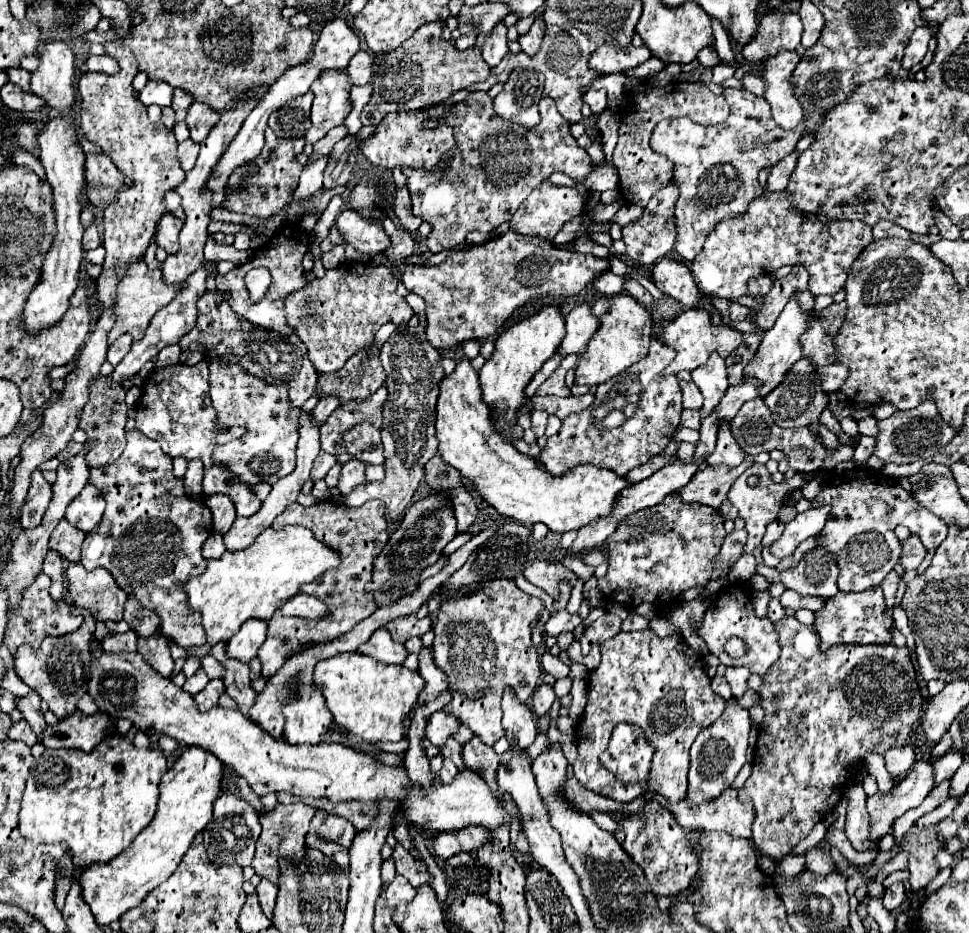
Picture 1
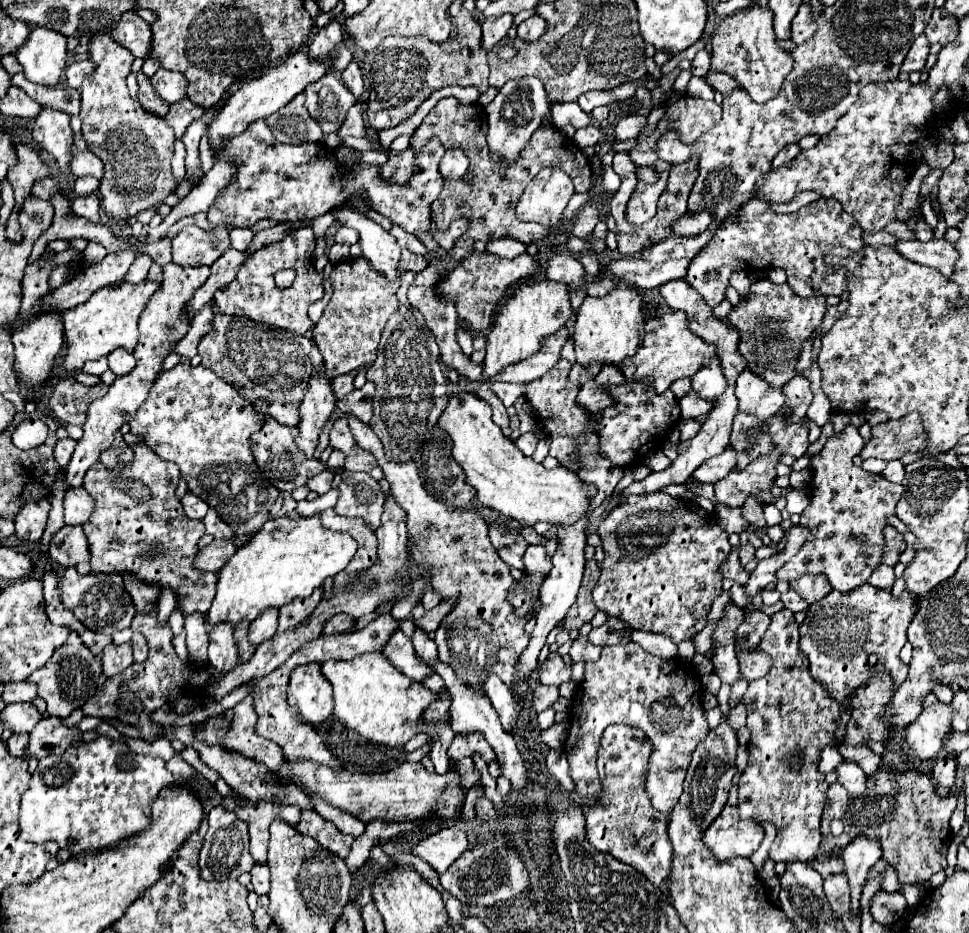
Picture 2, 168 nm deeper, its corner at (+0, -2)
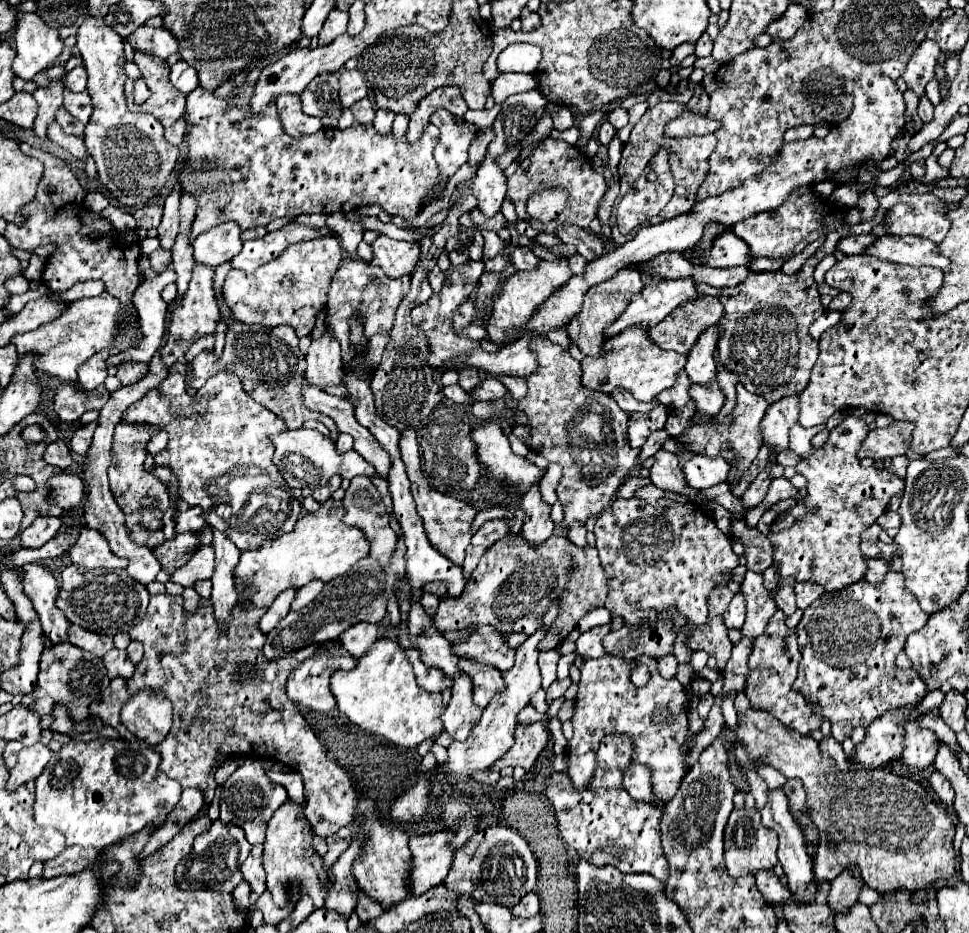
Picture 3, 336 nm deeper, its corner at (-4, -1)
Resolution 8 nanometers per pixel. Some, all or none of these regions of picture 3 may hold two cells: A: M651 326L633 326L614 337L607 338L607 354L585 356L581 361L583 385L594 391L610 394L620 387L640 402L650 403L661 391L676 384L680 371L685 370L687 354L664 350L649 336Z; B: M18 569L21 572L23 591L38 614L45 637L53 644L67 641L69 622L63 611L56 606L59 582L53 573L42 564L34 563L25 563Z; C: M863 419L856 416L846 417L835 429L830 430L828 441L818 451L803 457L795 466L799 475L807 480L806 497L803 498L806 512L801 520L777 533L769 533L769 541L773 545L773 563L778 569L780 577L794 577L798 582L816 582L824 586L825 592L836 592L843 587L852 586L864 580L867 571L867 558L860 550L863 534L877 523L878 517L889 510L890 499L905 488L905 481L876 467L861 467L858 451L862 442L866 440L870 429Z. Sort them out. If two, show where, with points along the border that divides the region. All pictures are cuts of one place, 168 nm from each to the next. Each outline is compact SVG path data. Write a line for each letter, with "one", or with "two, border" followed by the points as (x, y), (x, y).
A: one
B: one
C: one

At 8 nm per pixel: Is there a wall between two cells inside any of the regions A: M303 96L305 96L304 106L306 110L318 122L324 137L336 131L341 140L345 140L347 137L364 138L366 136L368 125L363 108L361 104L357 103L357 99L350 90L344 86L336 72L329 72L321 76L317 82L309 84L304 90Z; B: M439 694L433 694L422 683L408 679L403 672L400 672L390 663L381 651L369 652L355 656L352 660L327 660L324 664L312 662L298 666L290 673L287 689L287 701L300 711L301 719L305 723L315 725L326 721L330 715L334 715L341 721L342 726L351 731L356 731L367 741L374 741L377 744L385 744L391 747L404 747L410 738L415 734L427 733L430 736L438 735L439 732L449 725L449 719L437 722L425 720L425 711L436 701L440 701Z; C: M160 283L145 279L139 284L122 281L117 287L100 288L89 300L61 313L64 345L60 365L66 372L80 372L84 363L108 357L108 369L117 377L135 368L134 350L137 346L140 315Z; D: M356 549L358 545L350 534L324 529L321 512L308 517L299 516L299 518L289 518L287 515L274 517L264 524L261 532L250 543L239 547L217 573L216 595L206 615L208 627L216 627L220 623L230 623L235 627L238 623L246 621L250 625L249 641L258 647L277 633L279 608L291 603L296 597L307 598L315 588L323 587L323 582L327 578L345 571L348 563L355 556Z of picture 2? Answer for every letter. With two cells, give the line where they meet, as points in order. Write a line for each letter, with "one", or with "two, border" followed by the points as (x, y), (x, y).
A: two, border (356, 103), (346, 112), (337, 131)
B: two, border (321, 665), (320, 671), (332, 688), (333, 714)
C: two, border (132, 353), (123, 347), (116, 347), (107, 356)
D: two, border (278, 608), (273, 606), (267, 607), (249, 623)

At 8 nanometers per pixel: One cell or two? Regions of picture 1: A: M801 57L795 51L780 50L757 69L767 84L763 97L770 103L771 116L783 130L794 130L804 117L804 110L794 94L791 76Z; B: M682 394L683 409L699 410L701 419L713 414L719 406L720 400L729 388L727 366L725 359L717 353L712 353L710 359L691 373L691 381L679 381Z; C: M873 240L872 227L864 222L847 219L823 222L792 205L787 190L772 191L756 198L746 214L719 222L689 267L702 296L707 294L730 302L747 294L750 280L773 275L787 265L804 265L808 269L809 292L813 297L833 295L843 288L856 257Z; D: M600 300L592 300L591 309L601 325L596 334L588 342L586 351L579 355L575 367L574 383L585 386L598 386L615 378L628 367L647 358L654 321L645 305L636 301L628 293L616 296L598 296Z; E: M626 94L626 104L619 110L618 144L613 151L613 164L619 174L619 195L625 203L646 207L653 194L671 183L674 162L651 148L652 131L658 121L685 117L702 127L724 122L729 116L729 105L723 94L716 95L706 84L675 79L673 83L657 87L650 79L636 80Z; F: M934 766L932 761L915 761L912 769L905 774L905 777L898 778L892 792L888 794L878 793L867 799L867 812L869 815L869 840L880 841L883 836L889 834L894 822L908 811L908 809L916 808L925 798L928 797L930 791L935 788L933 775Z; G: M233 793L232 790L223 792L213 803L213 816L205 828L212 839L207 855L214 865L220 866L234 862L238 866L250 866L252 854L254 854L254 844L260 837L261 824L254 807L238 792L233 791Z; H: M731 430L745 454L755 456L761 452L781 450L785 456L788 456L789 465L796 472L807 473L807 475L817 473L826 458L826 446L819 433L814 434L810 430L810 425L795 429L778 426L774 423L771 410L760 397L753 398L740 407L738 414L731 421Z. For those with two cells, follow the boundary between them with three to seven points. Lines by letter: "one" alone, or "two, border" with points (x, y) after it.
A: one
B: two, border (691, 381), (698, 388), (702, 397), (699, 411)
C: one
D: one
E: one
F: one
G: one
H: one

